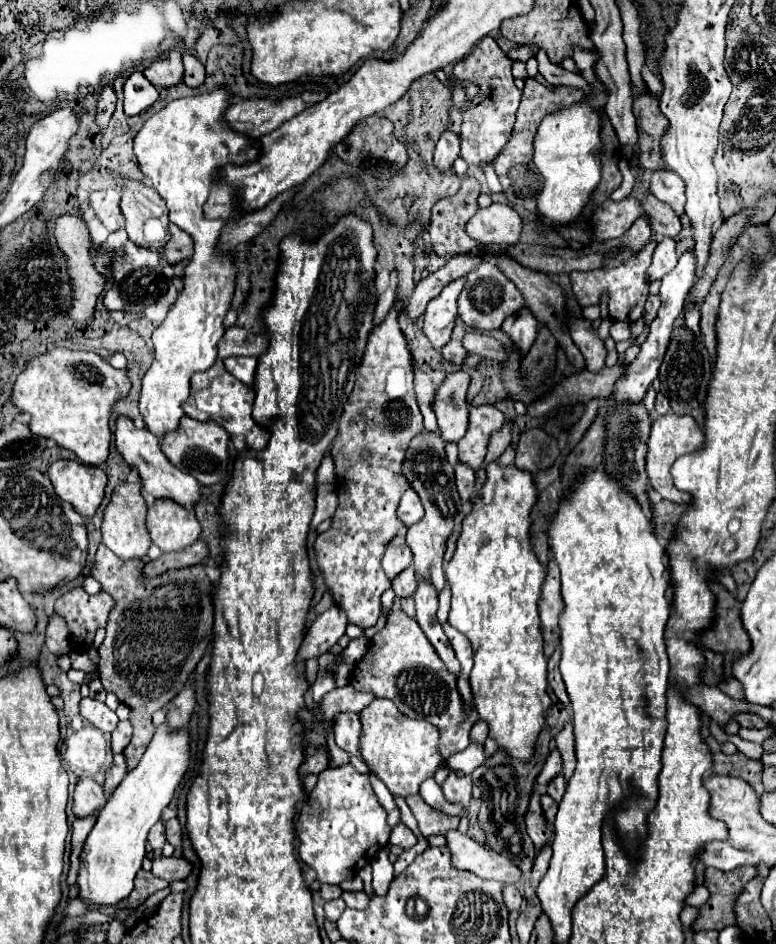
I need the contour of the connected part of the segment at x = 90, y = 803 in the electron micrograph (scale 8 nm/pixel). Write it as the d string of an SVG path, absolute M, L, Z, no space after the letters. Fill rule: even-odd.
M80 777L74 789L74 805L72 811L76 817L88 817L94 811L98 811L104 805L106 797L102 793L102 787L90 779L90 777Z

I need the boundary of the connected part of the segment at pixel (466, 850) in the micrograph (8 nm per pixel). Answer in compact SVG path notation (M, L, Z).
M456 829L446 833L446 847L450 851L454 869L470 871L482 879L496 879L504 883L516 883L522 877L520 869L516 869L508 857Z

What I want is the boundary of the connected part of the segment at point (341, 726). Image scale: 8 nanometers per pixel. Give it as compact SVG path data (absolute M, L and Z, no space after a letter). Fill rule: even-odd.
M336 713L334 717L336 745L354 757L360 757L360 719L356 713Z

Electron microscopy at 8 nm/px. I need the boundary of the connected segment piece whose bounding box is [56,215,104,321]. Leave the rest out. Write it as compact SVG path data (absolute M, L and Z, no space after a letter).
M62 215L56 223L56 241L60 251L68 257L68 269L70 269L70 277L72 277L72 287L74 287L74 301L70 307L70 317L74 321L86 321L92 317L94 313L94 305L96 299L100 295L100 291L104 289L104 277L96 275L94 267L92 267L92 245L90 245L90 235L88 235L88 225L82 217L76 215Z

